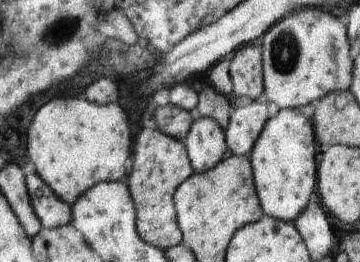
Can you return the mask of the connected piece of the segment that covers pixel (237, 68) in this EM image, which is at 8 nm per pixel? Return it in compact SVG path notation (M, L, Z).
M241 46L229 64L233 82L232 97L246 96L253 101L263 98L262 51L255 46Z

